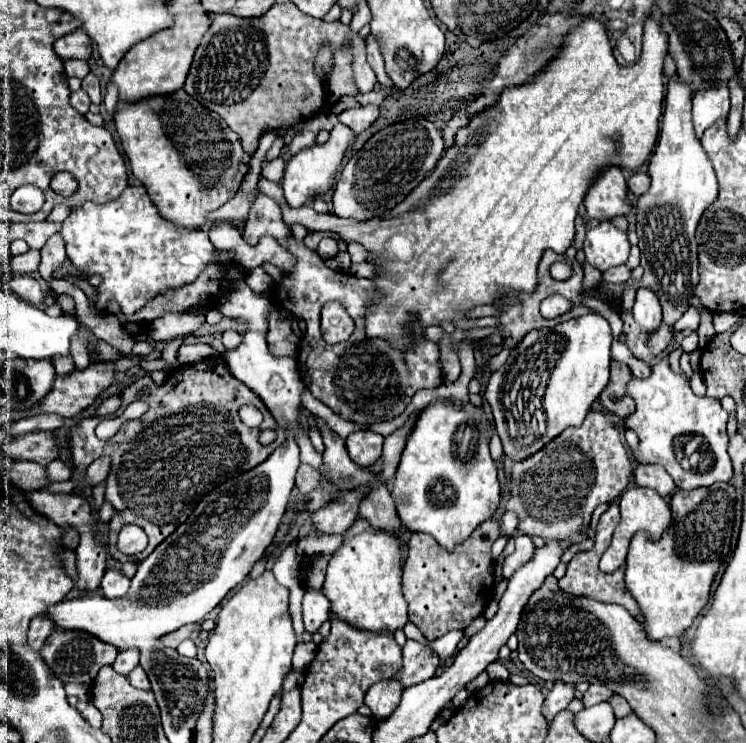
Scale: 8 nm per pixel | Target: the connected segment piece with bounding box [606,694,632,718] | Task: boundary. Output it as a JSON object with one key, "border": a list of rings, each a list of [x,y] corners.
{"border":[[[614,694],[614,696],[610,696],[606,702],[610,702],[610,706],[612,706],[612,710],[614,710],[614,714],[616,714],[616,718],[624,718],[624,716],[628,716],[628,714],[632,714],[632,710],[630,710],[630,706],[628,706],[628,702],[624,700],[624,698],[620,698],[618,694]]]}

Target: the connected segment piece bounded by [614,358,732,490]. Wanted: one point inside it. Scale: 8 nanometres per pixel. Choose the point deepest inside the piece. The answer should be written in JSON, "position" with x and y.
{"position":[673,424]}

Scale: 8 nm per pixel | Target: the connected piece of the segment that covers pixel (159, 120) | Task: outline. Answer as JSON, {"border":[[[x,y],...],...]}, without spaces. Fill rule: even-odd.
{"border":[[[184,90],[166,96],[148,96],[146,100],[138,100],[138,104],[118,104],[114,122],[134,176],[146,186],[150,198],[166,220],[184,228],[202,228],[208,222],[208,212],[220,208],[238,192],[248,170],[250,154],[244,152],[240,136],[232,132],[216,112],[204,108]]]}

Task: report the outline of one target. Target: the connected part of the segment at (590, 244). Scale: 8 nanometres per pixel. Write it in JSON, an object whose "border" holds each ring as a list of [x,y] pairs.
{"border":[[[600,222],[596,228],[590,228],[586,232],[584,254],[594,268],[606,272],[612,266],[626,264],[630,242],[626,232],[612,226],[612,222]]]}

